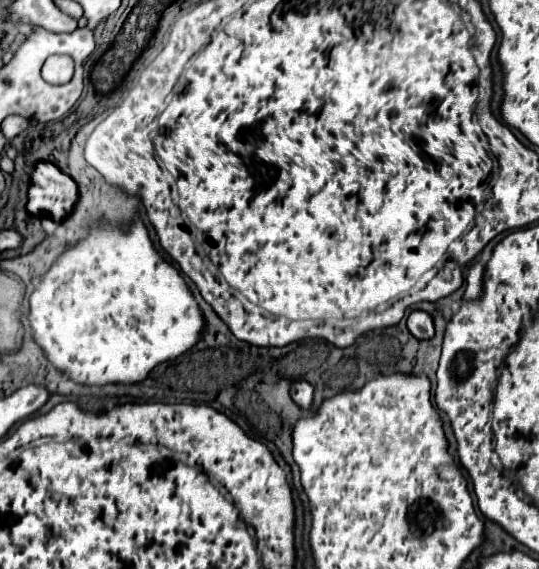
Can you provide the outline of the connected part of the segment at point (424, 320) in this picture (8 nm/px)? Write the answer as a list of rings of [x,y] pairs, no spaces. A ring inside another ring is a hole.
[[[419,309],[411,311],[411,315],[407,317],[407,329],[409,329],[411,335],[417,337],[417,339],[429,339],[429,337],[433,337],[433,333],[435,333],[431,315],[429,315],[427,311],[419,311]]]

